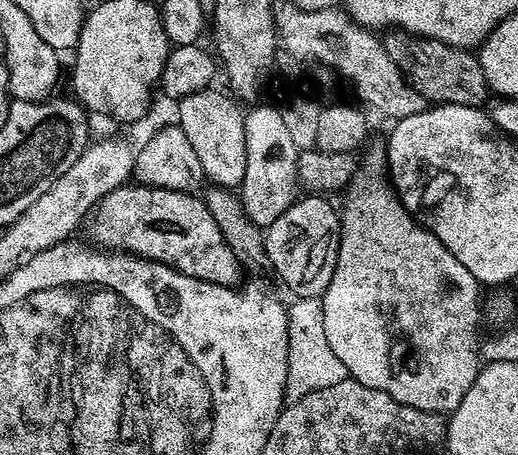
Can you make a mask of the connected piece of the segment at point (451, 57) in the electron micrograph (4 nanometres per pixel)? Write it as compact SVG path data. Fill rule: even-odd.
M389 30L384 33L383 43L391 62L404 72L406 80L427 102L434 105L458 104L481 108L484 100L491 96L485 82L480 59L470 49L456 48L447 42L432 40L426 36L414 36L411 32Z

